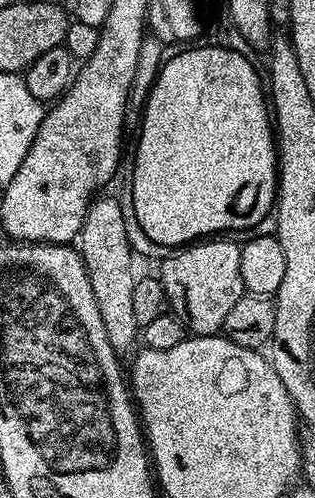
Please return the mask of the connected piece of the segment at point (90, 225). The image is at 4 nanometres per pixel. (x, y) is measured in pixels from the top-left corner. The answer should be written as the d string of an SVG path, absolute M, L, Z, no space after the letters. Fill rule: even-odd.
M112 196L102 197L91 202L76 244L89 274L89 283L92 284L93 296L96 298L97 308L100 309L100 318L108 333L109 343L119 361L128 362L137 355L140 336L140 328L136 324L136 316L133 315L133 293L137 282L131 262L134 260L134 253L127 240L122 210L117 199Z

